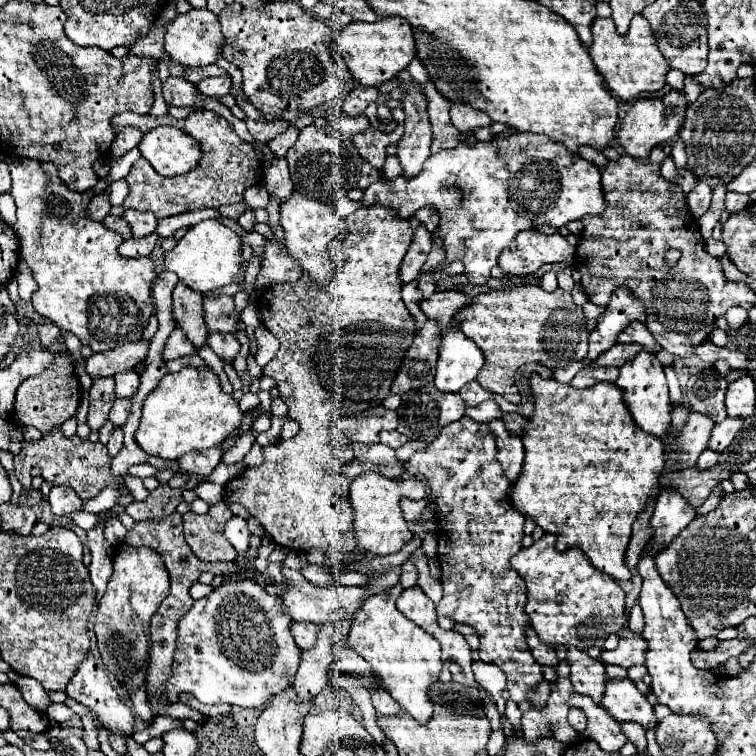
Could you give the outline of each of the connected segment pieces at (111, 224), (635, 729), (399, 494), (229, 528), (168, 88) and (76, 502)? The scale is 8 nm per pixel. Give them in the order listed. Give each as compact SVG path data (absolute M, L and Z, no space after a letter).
M109 214L103 222L105 222L107 228L119 232L121 236L125 236L125 238L133 238L133 234L131 234L131 226L129 226L129 222L127 222L123 216L111 216L111 214Z
M625 722L625 724L621 724L621 730L631 742L635 742L639 754L647 754L647 740L645 740L645 730L641 724L629 726L629 722Z
M365 472L357 476L349 488L349 498L355 510L355 536L359 548L371 554L395 554L413 540L409 522L403 516L401 500L421 500L425 496L425 486L421 480L389 480L377 472Z
M233 516L225 524L225 536L237 552L245 552L249 548L249 538L251 538L251 532L247 528L247 520L239 518L239 516Z
M169 76L169 78L163 82L163 96L165 96L165 102L167 102L167 104L197 108L199 90L197 90L197 86L195 86L193 82L187 82L185 78Z
M53 486L49 494L49 504L55 516L67 516L75 510L81 510L81 498L77 496L77 492L73 492L73 488L67 486Z

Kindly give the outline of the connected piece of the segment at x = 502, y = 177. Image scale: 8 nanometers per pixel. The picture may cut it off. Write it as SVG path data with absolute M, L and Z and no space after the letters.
M503 132L489 142L475 142L459 146L451 150L441 150L431 154L425 160L425 166L417 178L405 182L405 178L397 176L393 180L375 182L365 190L361 198L363 208L383 206L393 212L397 218L409 220L421 206L429 206L441 214L441 230L437 234L443 240L445 250L445 266L453 260L465 262L465 274L471 278L473 284L481 286L487 282L491 268L497 264L499 254L513 244L513 238L521 230L531 230L537 226L555 226L561 228L571 220L579 220L583 216L597 216L605 210L607 200L601 186L601 172L595 164L583 160L577 154L569 154L565 146L557 142L547 142L541 134L529 132Z

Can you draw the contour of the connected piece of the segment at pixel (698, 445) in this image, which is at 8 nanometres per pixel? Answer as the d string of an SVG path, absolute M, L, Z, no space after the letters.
M697 412L689 414L687 426L677 436L677 448L675 448L675 452L683 452L687 456L687 462L681 462L679 468L691 468L691 466L695 466L699 454L709 444L709 436L711 436L713 426L715 426L715 422L707 414L697 414Z

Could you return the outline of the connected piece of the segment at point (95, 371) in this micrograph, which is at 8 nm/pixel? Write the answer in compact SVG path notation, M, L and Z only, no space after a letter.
M139 338L135 342L127 342L125 346L117 346L115 350L107 350L101 354L93 354L85 360L85 370L91 378L97 376L113 376L117 372L133 370L147 356L149 344Z

